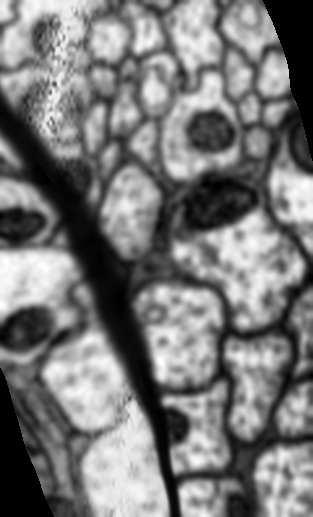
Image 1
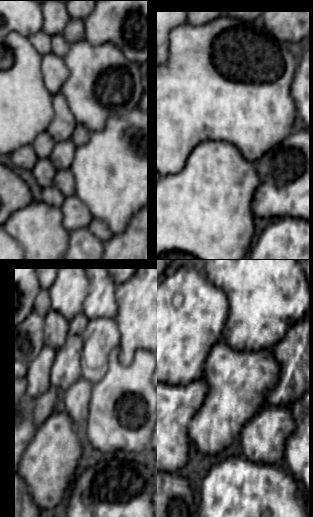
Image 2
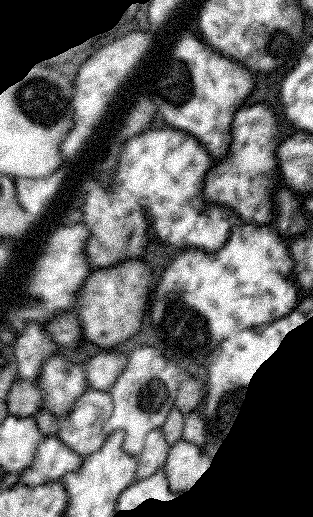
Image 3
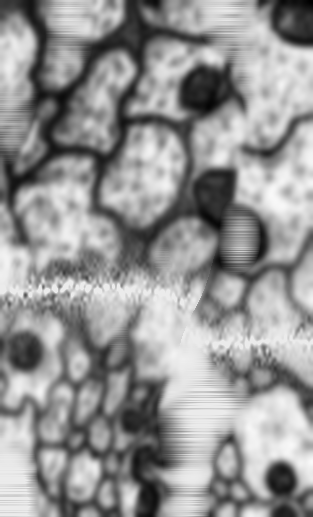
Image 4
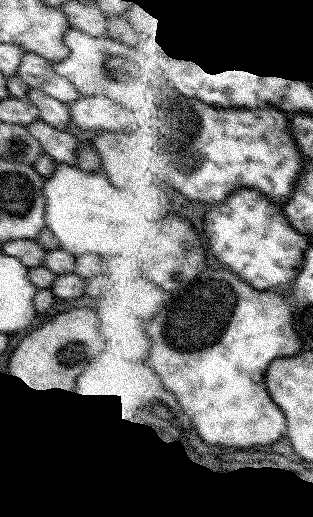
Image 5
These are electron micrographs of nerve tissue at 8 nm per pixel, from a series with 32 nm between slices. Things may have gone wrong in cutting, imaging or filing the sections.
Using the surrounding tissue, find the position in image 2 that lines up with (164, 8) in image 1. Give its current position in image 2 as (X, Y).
(122, 279)

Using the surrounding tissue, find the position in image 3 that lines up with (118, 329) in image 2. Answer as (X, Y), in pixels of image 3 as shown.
(94, 453)

